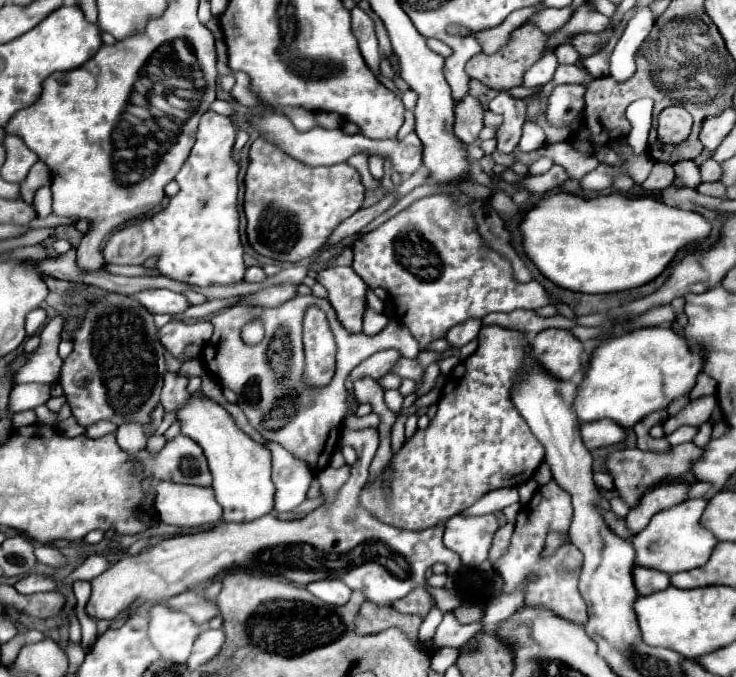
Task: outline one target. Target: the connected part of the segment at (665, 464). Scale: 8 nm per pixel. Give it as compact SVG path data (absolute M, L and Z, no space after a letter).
M688 442L688 444L680 444L680 446L674 446L666 452L646 452L646 450L640 450L640 448L624 448L624 450L618 450L618 452L612 452L608 456L608 470L614 478L614 486L616 486L616 492L618 496L630 506L630 508L636 508L640 498L656 484L660 484L662 480L666 478L682 478L684 474L688 474L692 470L692 464L704 454L704 448L698 448L696 444Z

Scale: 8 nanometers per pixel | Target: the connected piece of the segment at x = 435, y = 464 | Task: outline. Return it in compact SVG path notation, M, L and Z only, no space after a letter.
M482 326L478 334L478 350L448 374L450 380L444 384L442 396L438 400L438 412L430 426L418 430L412 438L404 442L402 450L392 456L392 500L384 500L378 480L374 482L374 486L364 488L360 494L360 502L366 510L370 510L378 520L386 524L406 530L424 530L466 510L490 490L520 486L532 478L536 468L542 464L544 450L526 426L526 420L510 402L512 378L520 372L526 340L526 334L520 334L518 330L508 330L502 326Z

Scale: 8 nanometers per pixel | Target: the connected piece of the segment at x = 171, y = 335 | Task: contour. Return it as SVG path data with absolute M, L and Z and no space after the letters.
M168 322L160 330L160 342L174 358L184 360L184 350L190 344L204 346L212 334L213 326L210 322L196 322L196 324Z

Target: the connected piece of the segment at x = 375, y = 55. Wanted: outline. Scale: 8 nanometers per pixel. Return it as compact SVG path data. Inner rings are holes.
M354 6L350 14L352 14L352 32L358 40L360 52L364 56L364 60L368 62L368 66L374 68L374 72L378 74L378 70L380 70L380 50L378 50L378 40L376 40L376 34L374 34L374 22L358 6Z

